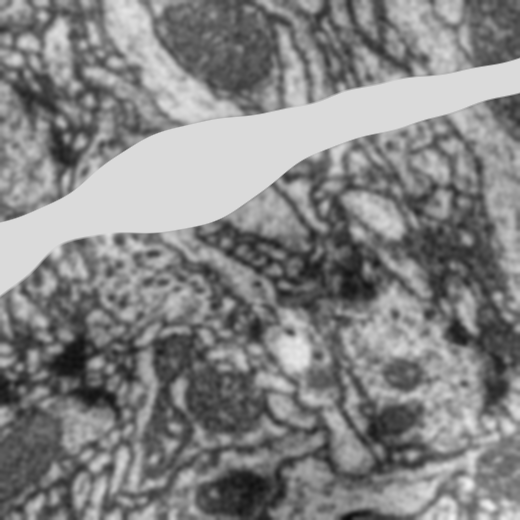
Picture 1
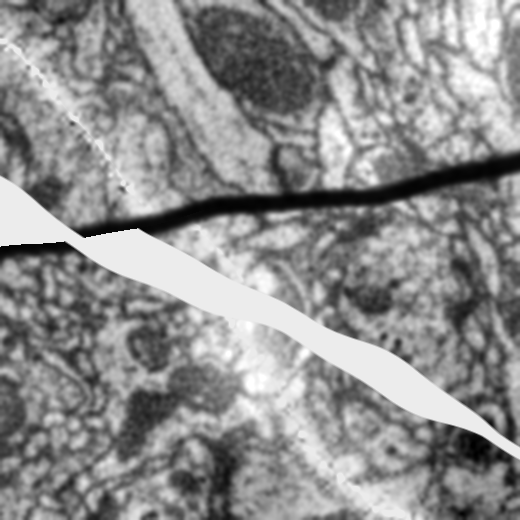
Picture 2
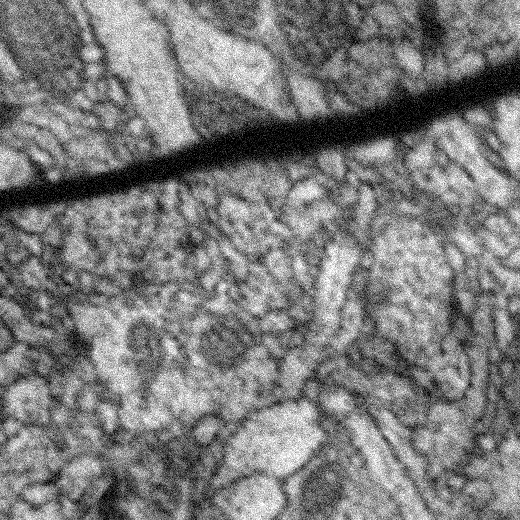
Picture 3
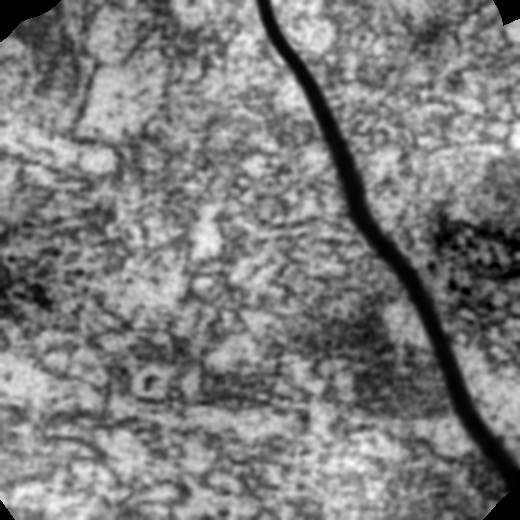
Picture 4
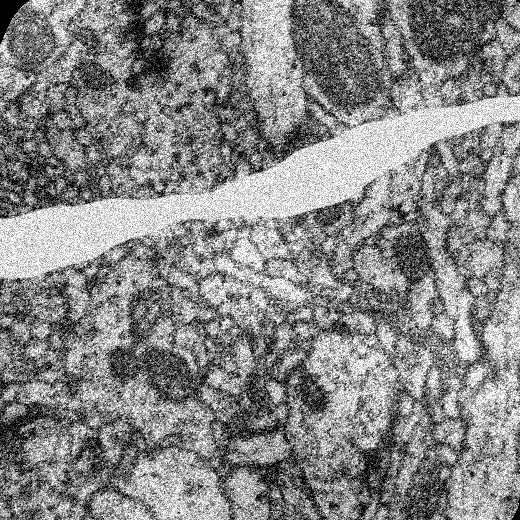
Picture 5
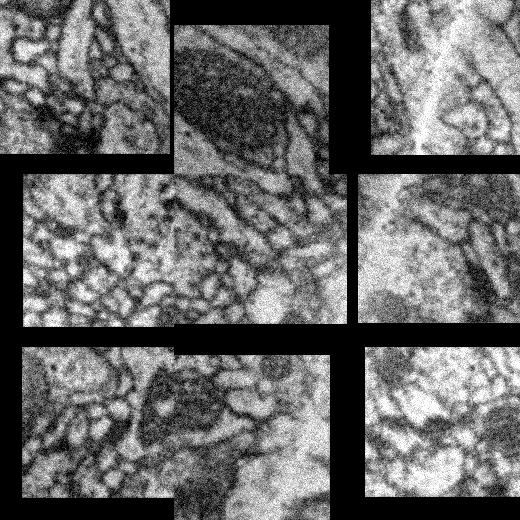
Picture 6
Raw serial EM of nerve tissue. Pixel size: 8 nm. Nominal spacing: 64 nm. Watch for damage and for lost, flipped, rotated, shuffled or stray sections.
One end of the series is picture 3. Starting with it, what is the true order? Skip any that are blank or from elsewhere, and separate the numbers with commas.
3, 4, 5, 2, 6, 1

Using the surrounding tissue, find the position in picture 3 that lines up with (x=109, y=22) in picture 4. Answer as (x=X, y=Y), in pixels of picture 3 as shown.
(x=251, y=514)

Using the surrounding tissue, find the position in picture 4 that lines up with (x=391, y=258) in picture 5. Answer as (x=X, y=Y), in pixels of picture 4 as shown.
(x=240, y=372)

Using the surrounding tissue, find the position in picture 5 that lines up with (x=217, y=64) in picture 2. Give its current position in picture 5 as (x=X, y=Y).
(x=299, y=35)

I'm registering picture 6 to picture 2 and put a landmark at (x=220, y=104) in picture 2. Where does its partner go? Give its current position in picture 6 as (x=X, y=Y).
(x=193, y=141)

